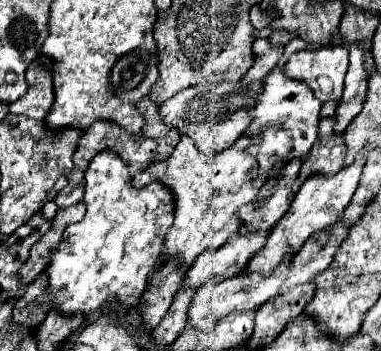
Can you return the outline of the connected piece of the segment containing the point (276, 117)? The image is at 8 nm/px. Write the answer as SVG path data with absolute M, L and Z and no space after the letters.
M292 38L285 45L284 54L276 68L264 78L264 84L266 84L264 92L258 96L258 102L252 108L252 124L246 128L246 134L252 134L252 132L254 134L270 134L270 132L278 134L278 140L272 140L276 146L276 156L286 156L288 160L296 158L298 154L304 156L318 140L318 122L320 122L322 102L318 102L314 92L310 92L306 84L302 84L300 80L286 78L282 70L291 55L304 48L306 48L306 40L298 40L298 38Z

